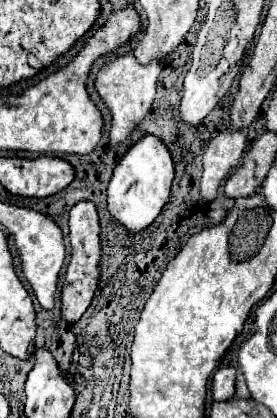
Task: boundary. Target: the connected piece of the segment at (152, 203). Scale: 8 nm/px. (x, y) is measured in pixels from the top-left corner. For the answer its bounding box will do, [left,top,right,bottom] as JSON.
[108,134,174,232]

